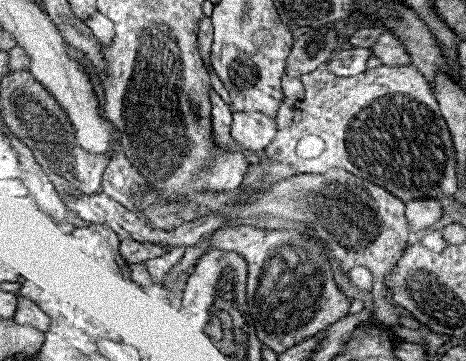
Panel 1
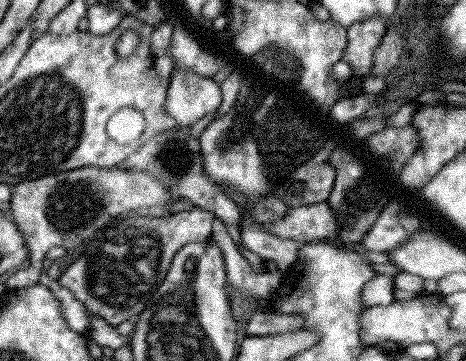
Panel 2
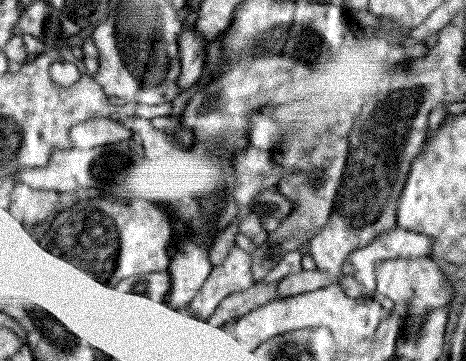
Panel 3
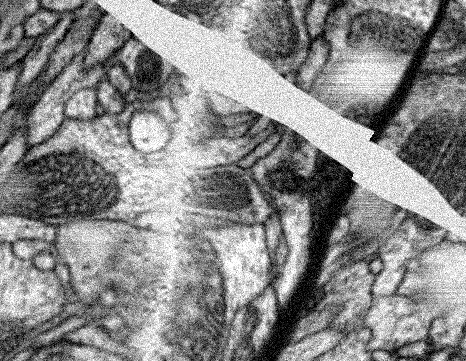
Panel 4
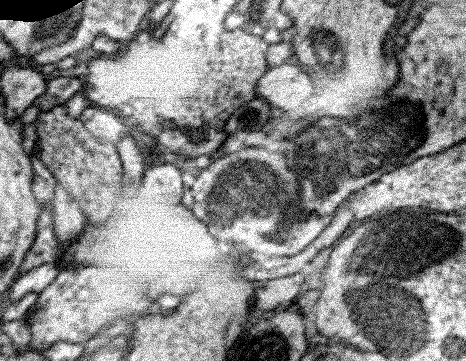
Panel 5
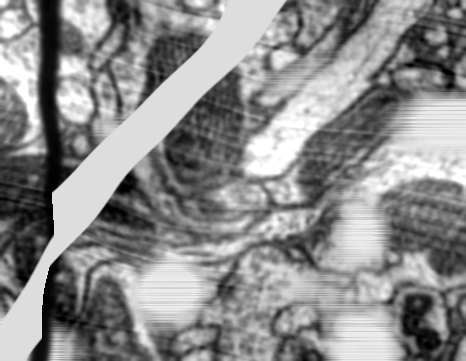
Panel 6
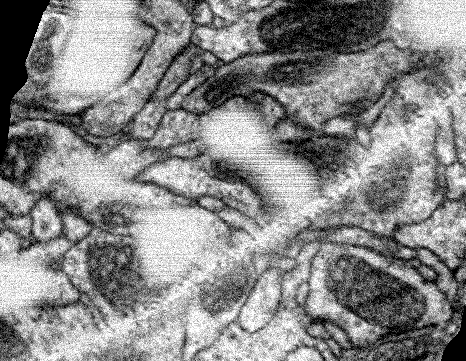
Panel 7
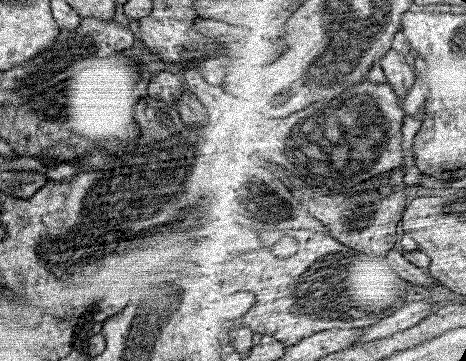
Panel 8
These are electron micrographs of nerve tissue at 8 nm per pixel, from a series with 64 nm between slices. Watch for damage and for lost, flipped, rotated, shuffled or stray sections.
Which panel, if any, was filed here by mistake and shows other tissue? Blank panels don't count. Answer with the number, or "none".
5

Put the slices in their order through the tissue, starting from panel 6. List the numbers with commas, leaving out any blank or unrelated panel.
6, 1, 2, 8, 4, 7, 3

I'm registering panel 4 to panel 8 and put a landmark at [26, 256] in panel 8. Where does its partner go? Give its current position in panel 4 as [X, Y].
[420, 21]

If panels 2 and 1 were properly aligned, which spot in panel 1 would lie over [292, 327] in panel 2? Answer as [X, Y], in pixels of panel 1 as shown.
[92, 342]

